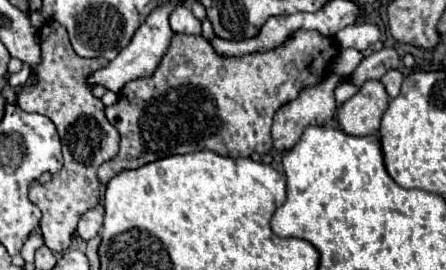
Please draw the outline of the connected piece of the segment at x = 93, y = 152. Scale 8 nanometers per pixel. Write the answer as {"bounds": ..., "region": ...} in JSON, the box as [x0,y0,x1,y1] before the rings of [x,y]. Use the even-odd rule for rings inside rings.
{"bounds":[17,21,119,253],"region":[[[47,21],[41,29],[39,29],[39,45],[41,45],[41,63],[31,71],[31,77],[27,79],[25,85],[21,85],[19,93],[17,93],[17,105],[27,111],[27,113],[43,113],[47,115],[59,131],[61,143],[63,143],[63,169],[59,173],[55,173],[51,177],[51,181],[47,181],[45,185],[33,185],[29,191],[29,199],[41,209],[43,217],[41,217],[41,233],[45,237],[45,245],[53,251],[53,253],[63,253],[69,249],[71,239],[75,235],[77,229],[77,221],[79,217],[89,211],[91,207],[95,207],[101,199],[99,193],[99,179],[97,179],[97,169],[101,163],[111,161],[117,151],[119,151],[119,131],[107,121],[105,117],[105,105],[101,103],[101,99],[93,97],[93,85],[87,83],[87,77],[95,71],[105,67],[105,59],[83,59],[79,55],[75,55],[67,31],[57,23],[57,21]]]}

